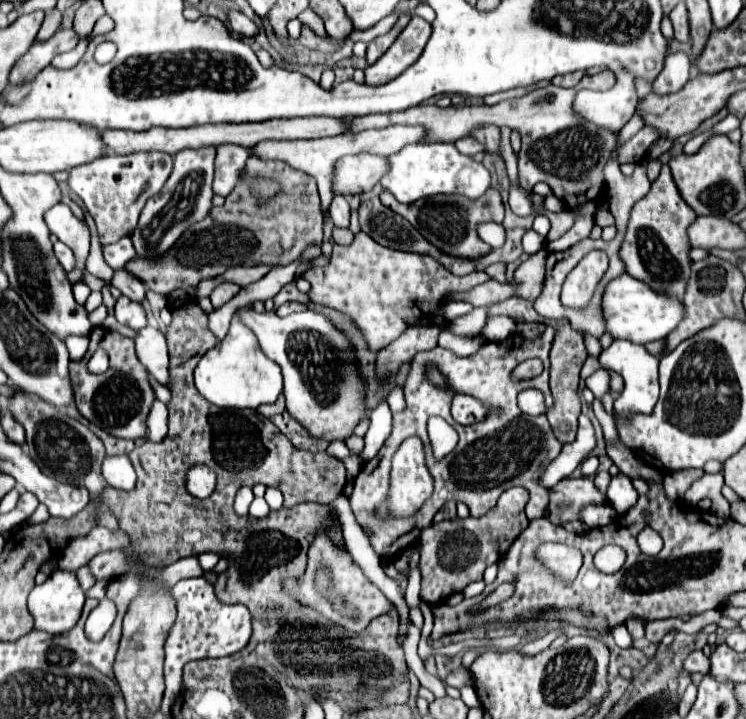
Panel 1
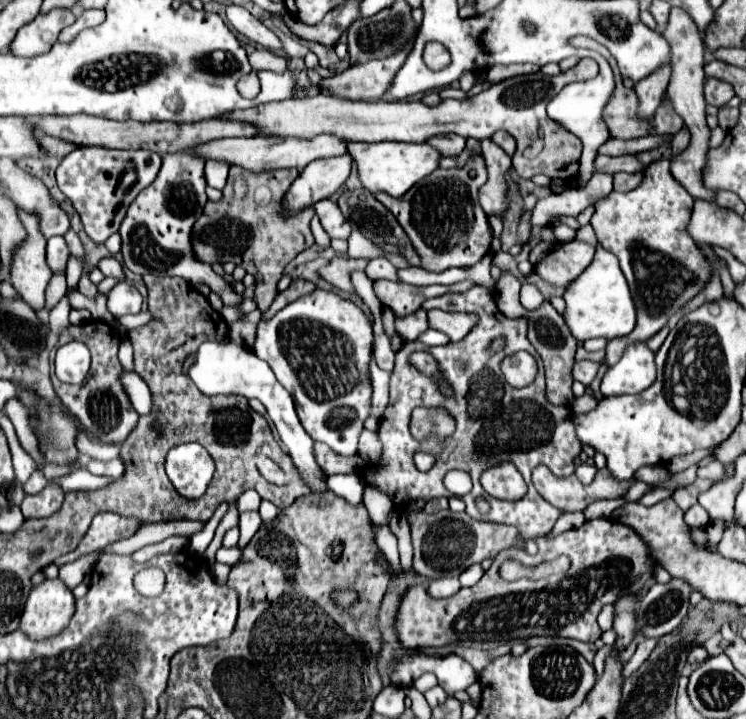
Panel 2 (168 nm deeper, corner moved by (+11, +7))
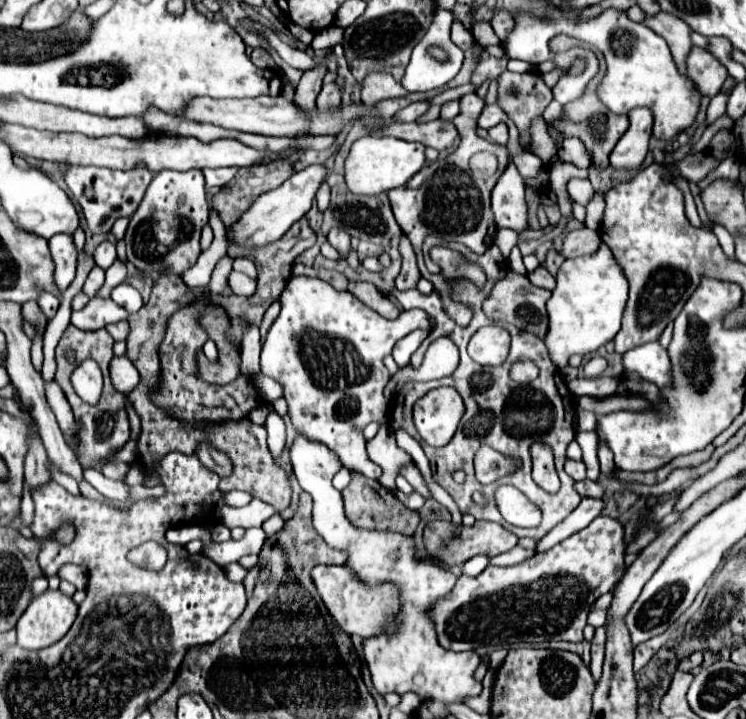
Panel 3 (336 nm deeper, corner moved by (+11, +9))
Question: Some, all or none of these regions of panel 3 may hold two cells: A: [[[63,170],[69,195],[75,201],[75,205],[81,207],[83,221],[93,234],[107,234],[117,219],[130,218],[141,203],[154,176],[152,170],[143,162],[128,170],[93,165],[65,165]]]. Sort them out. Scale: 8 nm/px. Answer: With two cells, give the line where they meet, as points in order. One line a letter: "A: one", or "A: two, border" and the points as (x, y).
A: one

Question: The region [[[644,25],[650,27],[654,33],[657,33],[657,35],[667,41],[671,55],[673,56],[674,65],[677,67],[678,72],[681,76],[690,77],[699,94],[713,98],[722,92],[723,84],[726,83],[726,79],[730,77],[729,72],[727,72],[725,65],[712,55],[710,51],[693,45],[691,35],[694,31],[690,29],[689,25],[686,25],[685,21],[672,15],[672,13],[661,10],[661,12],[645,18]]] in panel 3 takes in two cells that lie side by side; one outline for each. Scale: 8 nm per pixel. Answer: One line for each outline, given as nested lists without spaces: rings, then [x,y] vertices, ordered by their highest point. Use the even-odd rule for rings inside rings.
[[[663,10],[645,18],[644,25],[667,41],[678,72],[681,76],[688,76],[686,62],[694,47],[691,42],[691,35],[694,31],[690,29],[689,25],[686,25],[685,21],[679,17]]]
[[[697,46],[689,53],[686,69],[699,94],[705,97],[713,98],[722,92],[723,84],[730,77],[725,65],[719,59],[710,51]]]

